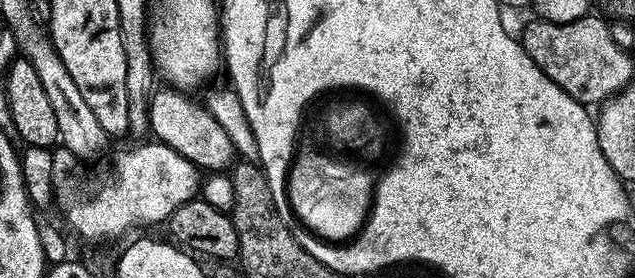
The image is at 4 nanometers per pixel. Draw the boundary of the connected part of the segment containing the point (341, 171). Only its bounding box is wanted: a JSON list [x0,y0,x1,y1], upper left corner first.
[288,149,374,243]

